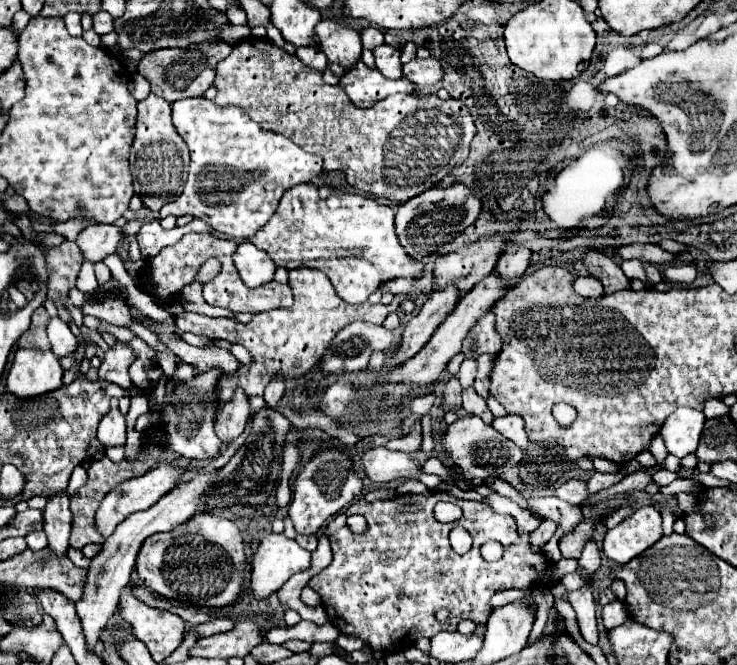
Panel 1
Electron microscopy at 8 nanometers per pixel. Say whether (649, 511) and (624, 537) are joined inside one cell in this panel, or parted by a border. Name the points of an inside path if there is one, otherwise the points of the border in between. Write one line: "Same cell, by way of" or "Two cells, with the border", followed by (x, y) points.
Same cell, by way of (643, 513)

